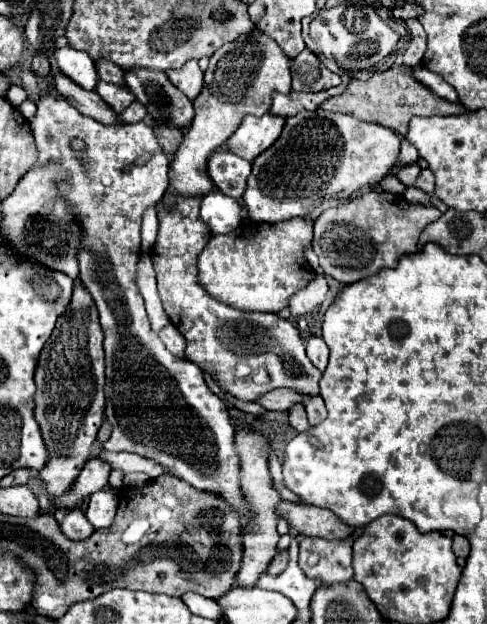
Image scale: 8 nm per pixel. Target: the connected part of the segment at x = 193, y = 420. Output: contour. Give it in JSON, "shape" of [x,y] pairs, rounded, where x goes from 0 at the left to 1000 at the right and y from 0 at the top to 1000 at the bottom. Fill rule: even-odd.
{"shape":[[[105,151],[84,157],[84,167],[76,167],[76,183],[60,196],[60,202],[80,240],[76,260],[92,263],[101,256],[117,256],[142,272],[146,285],[129,298],[129,308],[142,327],[154,333],[166,359],[175,362],[175,397],[166,397],[162,429],[166,429],[166,452],[175,455],[175,462],[183,465],[183,471],[199,487],[207,526],[216,532],[216,548],[211,548],[216,583],[220,583],[216,667],[220,676],[232,683],[232,696],[211,712],[211,718],[224,724],[277,724],[285,731],[310,734],[322,744],[339,747],[347,760],[372,766],[400,785],[458,795],[470,804],[470,811],[491,824],[495,853],[503,853],[511,833],[520,830],[520,817],[511,814],[491,776],[491,728],[483,721],[483,686],[466,667],[466,654],[458,641],[446,631],[437,631],[421,615],[417,593],[388,577],[359,574],[339,558],[331,542],[310,529],[294,478],[281,462],[281,420],[290,404],[290,381],[285,381],[290,346],[302,333],[318,333],[331,324],[347,272],[343,247],[331,244],[335,237],[326,234],[314,205],[306,205],[298,196],[261,202],[253,199],[216,202],[183,186],[170,186],[133,157],[109,157]],[[146,221],[166,221],[175,228],[183,272],[170,266],[162,247],[146,240],[142,234]]]}

